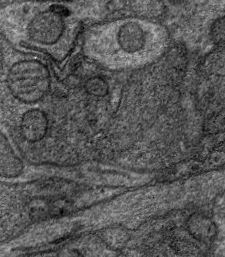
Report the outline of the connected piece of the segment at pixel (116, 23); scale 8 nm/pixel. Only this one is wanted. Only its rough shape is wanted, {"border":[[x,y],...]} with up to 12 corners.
{"border":[[127,17],[88,27],[82,56],[136,71],[172,45],[160,20]]}

